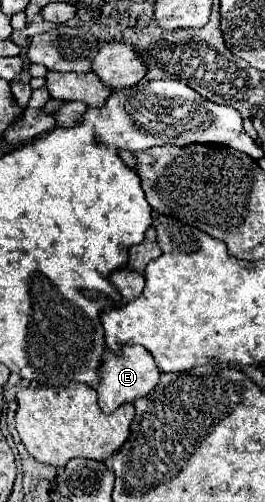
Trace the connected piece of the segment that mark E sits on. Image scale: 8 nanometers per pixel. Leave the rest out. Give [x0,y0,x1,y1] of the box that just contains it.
[95,345,161,413]

